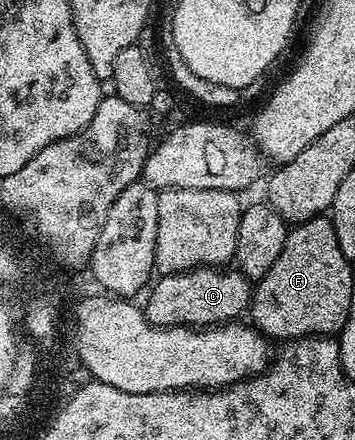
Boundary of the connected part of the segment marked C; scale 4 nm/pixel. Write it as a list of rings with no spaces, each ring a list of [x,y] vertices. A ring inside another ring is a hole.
[[[193,267],[190,271],[177,271],[174,275],[163,275],[153,280],[145,296],[144,310],[146,320],[157,327],[217,327],[237,320],[247,314],[252,298],[252,283],[237,269],[219,269],[217,267]]]

